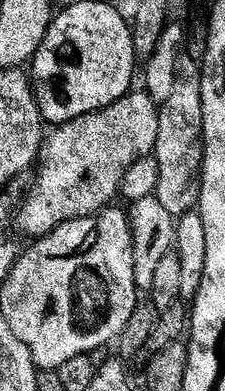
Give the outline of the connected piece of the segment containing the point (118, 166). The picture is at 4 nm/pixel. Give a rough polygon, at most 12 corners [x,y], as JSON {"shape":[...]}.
{"shape":[[134,89],[55,126],[37,179],[119,179],[154,150],[159,110]]}

